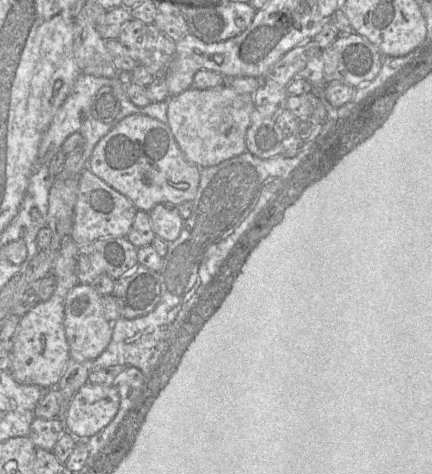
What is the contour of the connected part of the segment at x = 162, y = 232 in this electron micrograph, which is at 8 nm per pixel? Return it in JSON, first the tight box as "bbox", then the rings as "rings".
{"bbox":[149,203,183,242],"rings":[[[160,203],[149,212],[155,235],[166,242],[172,242],[180,235],[183,219],[178,208],[172,203]]]}

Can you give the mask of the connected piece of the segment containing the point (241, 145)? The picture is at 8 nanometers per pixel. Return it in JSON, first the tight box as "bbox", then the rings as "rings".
{"bbox":[167,85,254,168],"rings":[[[221,85],[208,89],[189,89],[169,97],[167,124],[180,149],[199,168],[215,166],[244,153],[246,133],[254,111],[253,95]]]}

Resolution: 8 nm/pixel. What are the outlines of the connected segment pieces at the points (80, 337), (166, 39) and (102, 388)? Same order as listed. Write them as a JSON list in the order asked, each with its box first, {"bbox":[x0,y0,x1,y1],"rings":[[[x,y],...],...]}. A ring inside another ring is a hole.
[{"bbox":[64,283,113,363],"rings":[[[78,283],[66,296],[64,327],[70,348],[70,359],[89,363],[101,355],[109,345],[113,334],[113,322],[104,316],[102,295],[89,284]]]},{"bbox":[117,19,176,77],"rings":[[[131,19],[121,28],[117,39],[139,66],[145,66],[156,77],[167,75],[174,58],[176,42],[153,23]]]},{"bbox":[64,382,120,440],"rings":[[[87,382],[72,397],[64,415],[66,431],[77,440],[89,439],[107,426],[120,406],[115,386]]]}]

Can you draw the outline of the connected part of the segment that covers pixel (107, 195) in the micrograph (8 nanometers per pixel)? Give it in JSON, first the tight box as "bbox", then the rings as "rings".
{"bbox":[70,169,138,245],"rings":[[[84,169],[80,173],[78,181],[70,238],[77,245],[84,245],[101,238],[126,237],[138,211],[134,204],[89,169]]]}

